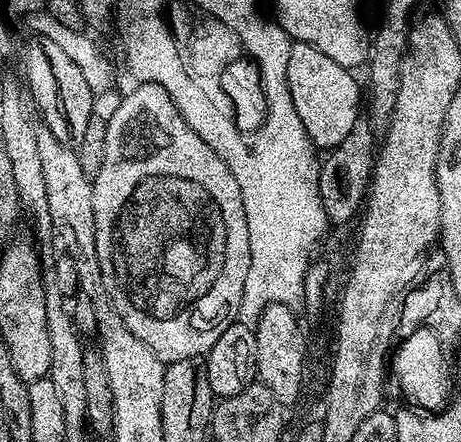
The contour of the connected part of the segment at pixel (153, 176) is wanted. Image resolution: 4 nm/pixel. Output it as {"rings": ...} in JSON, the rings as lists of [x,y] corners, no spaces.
{"rings":[[[141,82],[132,85],[132,90],[124,96],[119,102],[119,107],[112,114],[106,115],[107,127],[105,128],[105,156],[101,164],[101,172],[93,179],[91,187],[93,188],[93,216],[95,217],[95,235],[97,236],[97,260],[101,264],[101,276],[105,276],[107,285],[107,294],[113,300],[119,315],[125,320],[129,332],[137,336],[159,357],[164,364],[170,364],[177,360],[186,358],[203,358],[217,344],[221,332],[229,328],[239,317],[241,300],[245,292],[245,276],[249,276],[249,264],[251,263],[251,253],[249,252],[249,228],[245,224],[245,204],[241,200],[241,188],[237,188],[237,180],[233,172],[185,124],[177,104],[157,84]]]}

